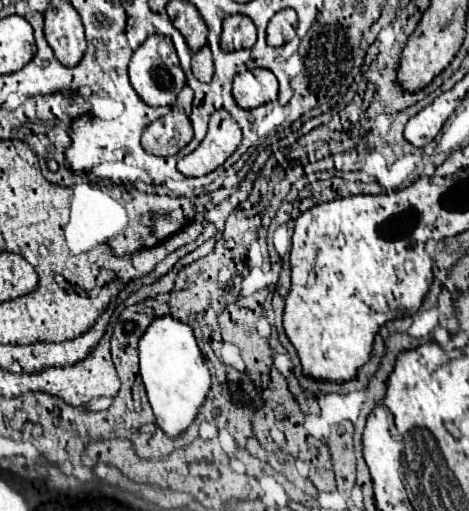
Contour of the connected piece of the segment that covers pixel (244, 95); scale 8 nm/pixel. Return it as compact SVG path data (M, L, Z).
M246 69L232 85L232 97L242 109L254 109L278 97L278 79L268 69Z

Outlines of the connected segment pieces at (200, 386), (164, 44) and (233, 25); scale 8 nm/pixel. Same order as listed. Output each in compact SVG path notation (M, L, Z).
M162 315L152 319L150 327L138 341L140 351L140 375L148 393L148 401L154 409L160 429L172 439L188 429L194 421L198 407L204 403L210 391L210 371L206 359L196 343L194 331L188 323Z
M152 35L148 37L132 55L130 65L128 65L128 77L130 83L134 87L134 91L138 93L138 97L150 105L150 107L164 107L164 105L172 105L178 91L184 87L186 77L180 69L180 61L176 55L176 49L172 45L170 39L162 37L162 35Z
M230 15L224 19L220 47L222 51L238 51L250 49L256 43L256 27L250 17Z

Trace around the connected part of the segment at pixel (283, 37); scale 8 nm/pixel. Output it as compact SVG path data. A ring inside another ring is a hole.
M282 9L278 11L266 29L266 41L272 47L280 47L296 37L296 11L294 9Z

